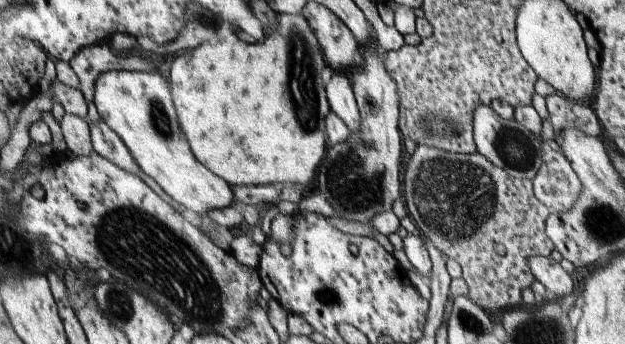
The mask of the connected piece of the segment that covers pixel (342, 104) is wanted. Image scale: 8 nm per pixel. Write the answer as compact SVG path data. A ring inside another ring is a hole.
M334 71L325 86L325 92L331 110L344 121L350 132L355 132L361 124L361 113L357 106L353 85L346 75Z

